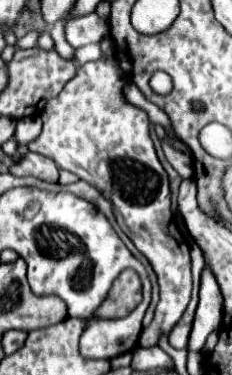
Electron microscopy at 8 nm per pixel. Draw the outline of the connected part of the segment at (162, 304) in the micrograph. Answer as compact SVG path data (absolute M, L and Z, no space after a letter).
M110 37L100 45L108 57L78 67L78 73L66 83L62 93L48 101L42 113L44 129L36 141L28 143L28 149L50 157L58 169L76 173L80 179L100 189L114 205L114 215L122 231L158 275L160 301L152 323L144 327L138 341L140 347L156 347L158 339L172 331L188 307L192 291L190 245L184 235L178 235L180 229L172 213L170 183L150 139L148 113L124 99L122 87L128 77L124 77L116 57L112 57L114 43Z

